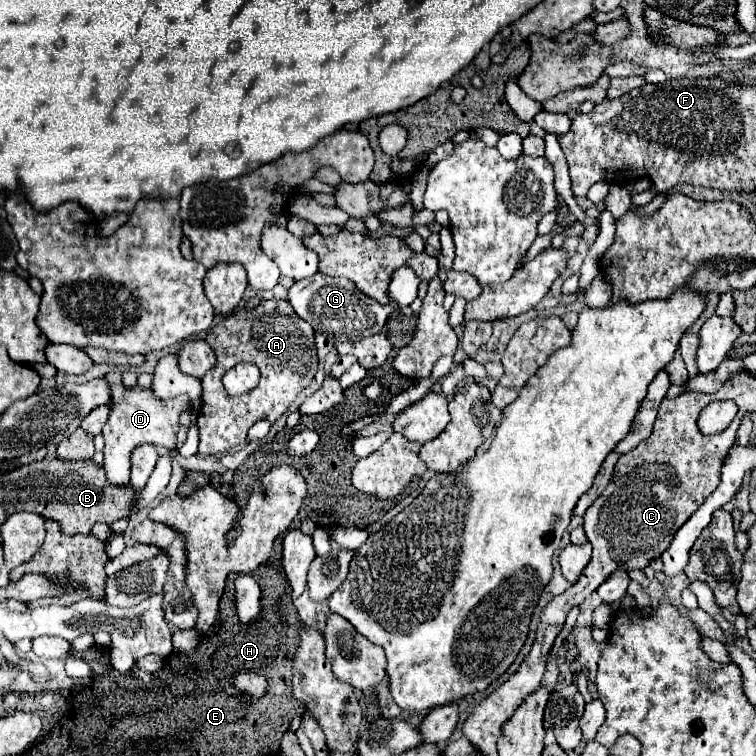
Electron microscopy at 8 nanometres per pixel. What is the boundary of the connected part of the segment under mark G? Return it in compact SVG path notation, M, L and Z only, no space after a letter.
M314 274L310 278L298 280L288 294L288 302L296 310L296 314L306 320L316 332L330 334L336 340L362 340L368 336L374 336L382 330L388 315L399 312L400 308L392 301L386 306L378 304L364 292L356 288L354 282L348 278L334 278L326 274Z

